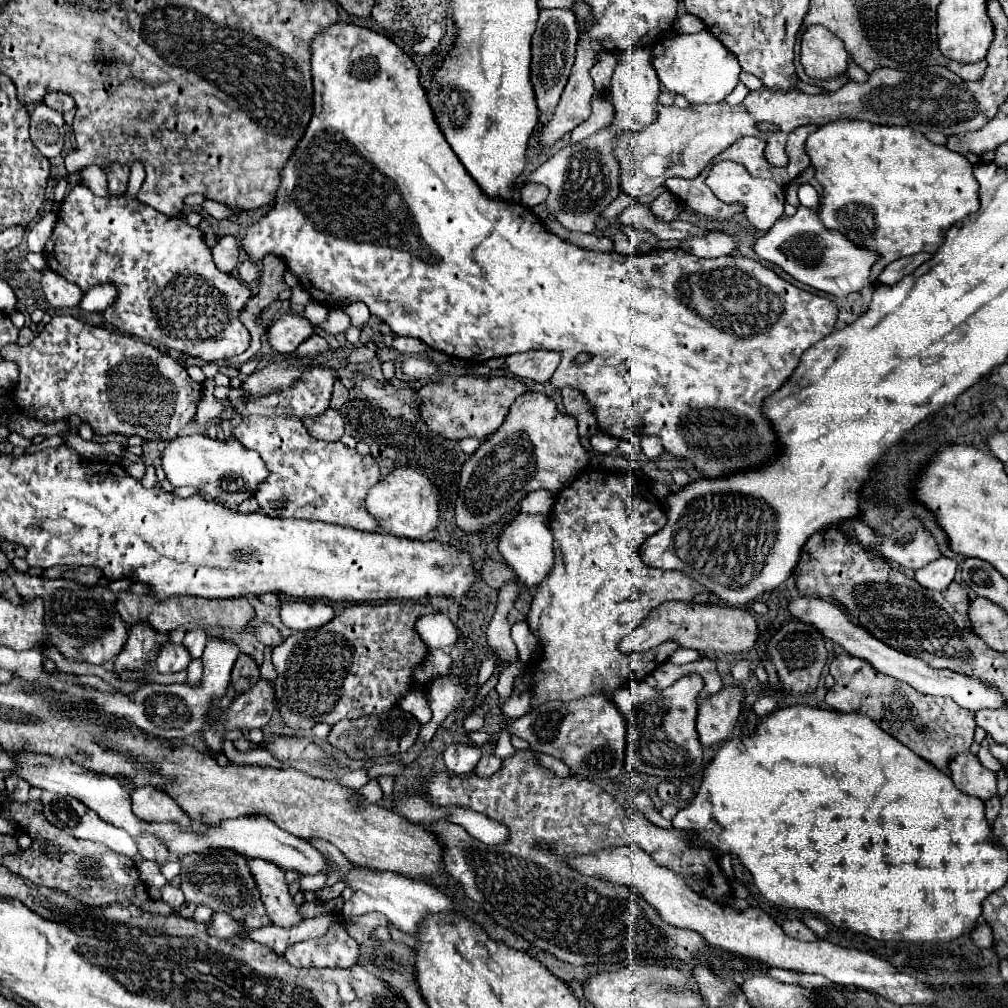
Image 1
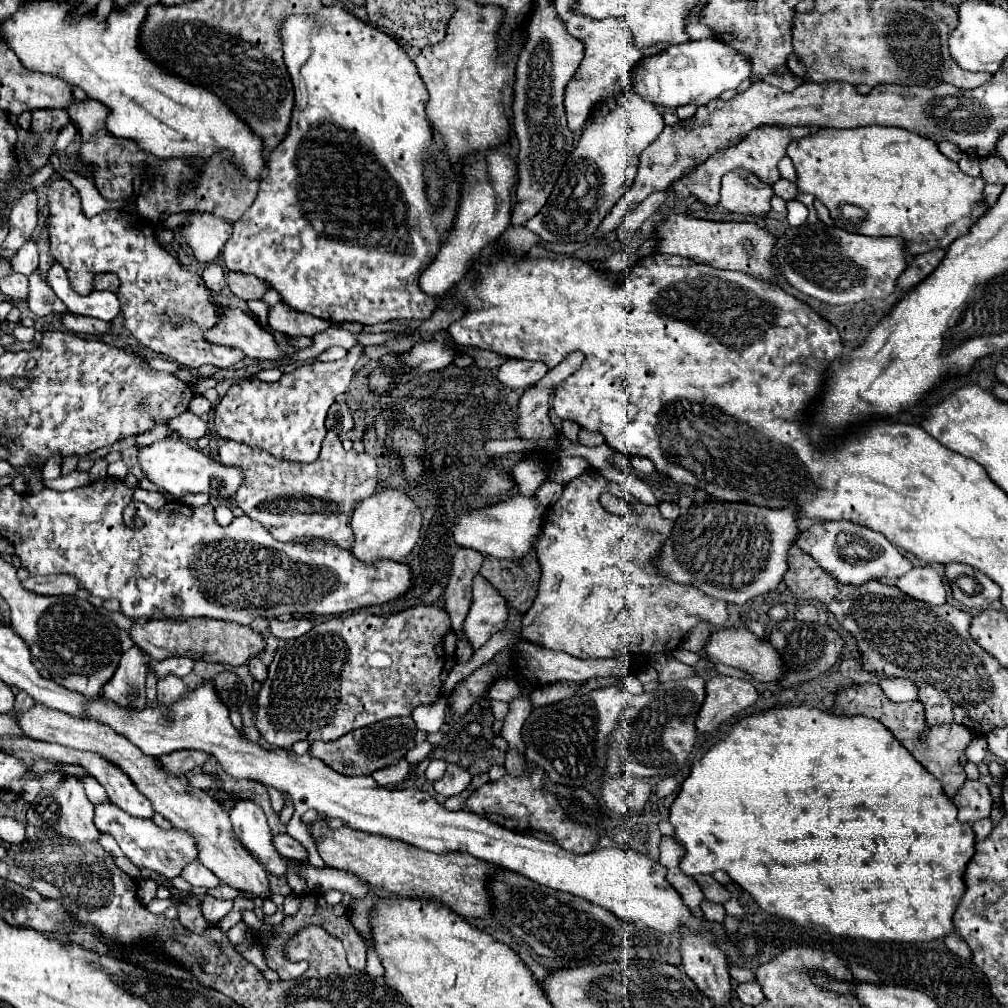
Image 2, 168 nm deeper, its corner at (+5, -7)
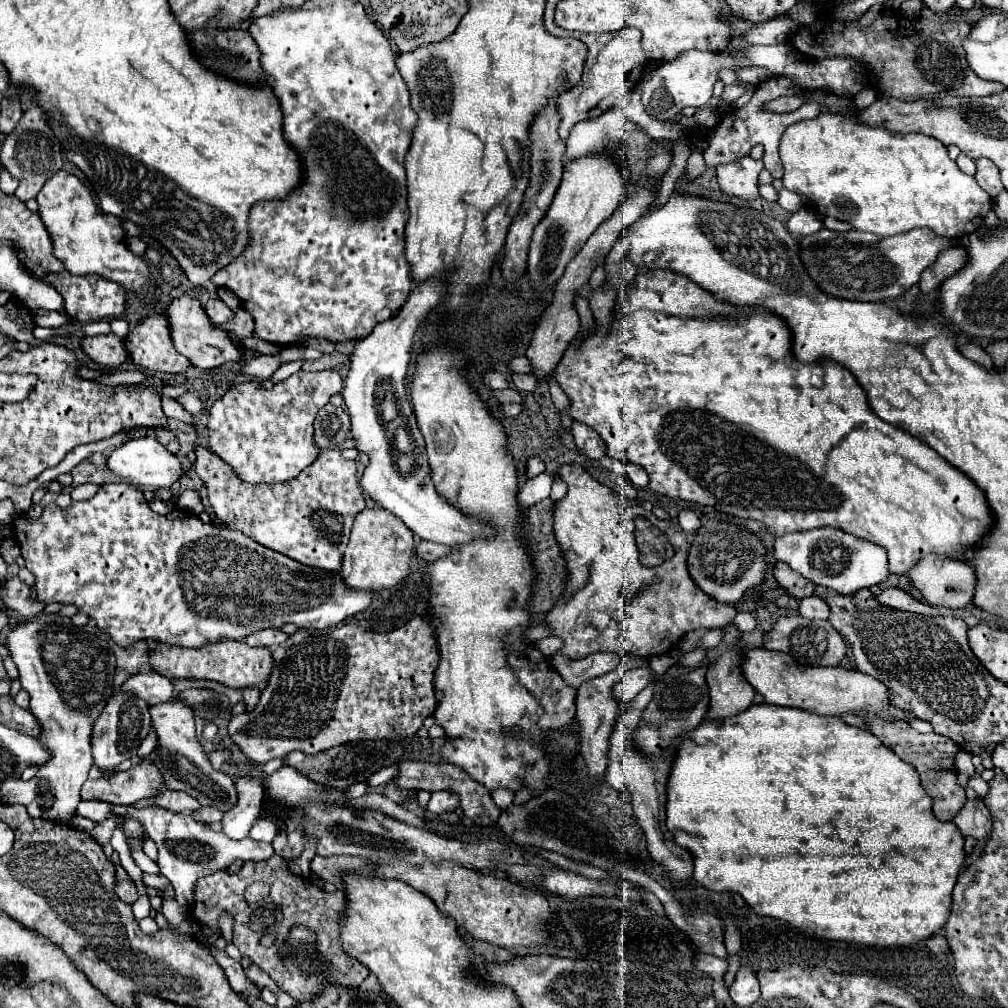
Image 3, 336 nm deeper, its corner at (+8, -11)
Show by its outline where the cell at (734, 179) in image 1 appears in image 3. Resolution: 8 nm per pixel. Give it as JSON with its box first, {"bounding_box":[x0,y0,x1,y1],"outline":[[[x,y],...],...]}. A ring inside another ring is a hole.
{"bounding_box":[716,157,762,201],"outline":[[[742,157],[742,161],[734,161],[730,165],[718,165],[716,177],[720,191],[742,201],[756,201],[760,197],[758,173],[762,167],[762,161],[754,161],[750,157]]]}

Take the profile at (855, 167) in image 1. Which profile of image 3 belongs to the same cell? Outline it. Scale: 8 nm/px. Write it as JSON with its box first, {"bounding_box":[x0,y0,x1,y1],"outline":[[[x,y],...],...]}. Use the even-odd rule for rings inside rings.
{"bounding_box":[780,113,992,239],"outline":[[[820,113],[816,119],[812,121],[800,121],[800,123],[794,123],[792,127],[786,129],[786,133],[782,135],[780,139],[780,159],[782,159],[782,165],[784,165],[784,187],[798,193],[804,207],[816,211],[818,215],[826,217],[836,217],[844,223],[848,223],[854,231],[862,231],[862,233],[874,233],[878,237],[890,237],[890,235],[896,235],[896,233],[906,233],[906,231],[912,231],[916,227],[924,227],[924,229],[930,229],[934,231],[936,235],[942,235],[946,239],[956,239],[956,237],[962,237],[962,235],[970,235],[974,231],[978,231],[982,225],[984,225],[984,217],[986,213],[992,209],[992,197],[976,183],[974,177],[970,175],[964,175],[958,165],[948,157],[948,151],[946,147],[938,141],[938,139],[932,139],[928,135],[896,135],[896,133],[890,133],[882,127],[864,127],[856,121],[854,115],[842,115],[842,113]]]}

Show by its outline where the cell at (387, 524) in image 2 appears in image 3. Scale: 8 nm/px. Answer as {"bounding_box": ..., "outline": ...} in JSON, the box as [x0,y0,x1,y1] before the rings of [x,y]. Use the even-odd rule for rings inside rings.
{"bounding_box":[342,507,414,589],"outline":[[[366,507],[354,519],[350,541],[342,559],[342,577],[352,589],[390,589],[408,575],[412,549],[414,533],[402,519],[380,507]]]}

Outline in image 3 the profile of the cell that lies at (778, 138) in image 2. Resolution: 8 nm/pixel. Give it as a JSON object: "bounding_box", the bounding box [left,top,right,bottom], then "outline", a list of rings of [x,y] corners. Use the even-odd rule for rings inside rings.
{"bounding_box":[704,77,820,179],"outline":[[[772,77],[768,81],[762,81],[758,87],[756,87],[756,93],[752,95],[750,103],[742,109],[734,109],[722,123],[720,127],[714,131],[712,139],[710,139],[710,147],[704,151],[704,161],[708,167],[718,167],[720,163],[732,163],[740,157],[746,157],[750,153],[750,149],[754,145],[762,145],[764,147],[764,167],[772,173],[774,179],[782,179],[782,163],[780,163],[780,157],[778,157],[778,143],[780,143],[780,137],[782,133],[786,131],[786,127],[794,125],[796,121],[806,121],[806,119],[814,119],[818,117],[820,113],[820,105],[816,101],[806,101],[800,109],[796,109],[794,113],[766,113],[762,111],[762,105],[766,101],[772,101],[776,97],[782,97],[782,95],[790,95],[790,93],[800,93],[798,87],[794,87],[792,81],[784,79],[784,77]]]}

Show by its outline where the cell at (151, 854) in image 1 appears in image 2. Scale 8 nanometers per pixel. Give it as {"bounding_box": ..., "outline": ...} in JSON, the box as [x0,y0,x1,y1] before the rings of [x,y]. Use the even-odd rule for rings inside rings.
{"bounding_box":[179,905,209,933],"outline":[[[181,905],[179,907],[179,921],[191,933],[205,933],[205,929],[209,929],[209,923],[205,921],[205,917],[203,917],[203,913],[201,913],[199,907],[191,909],[187,905]]]}

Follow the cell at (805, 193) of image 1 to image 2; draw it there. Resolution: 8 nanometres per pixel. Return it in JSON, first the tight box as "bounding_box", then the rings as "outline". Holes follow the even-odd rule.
{"bounding_box":[787,199,807,227],"outline":[[[791,199],[791,201],[787,203],[787,221],[789,221],[789,225],[793,225],[793,227],[803,225],[803,223],[807,221],[807,207],[805,207],[803,203]]]}

